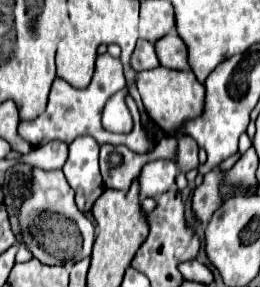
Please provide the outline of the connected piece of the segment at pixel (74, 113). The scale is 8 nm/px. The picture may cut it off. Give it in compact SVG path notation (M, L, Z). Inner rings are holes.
M108 53L104 55L98 55L96 57L96 67L94 67L94 77L90 81L88 87L84 89L78 89L78 87L72 87L70 83L66 83L64 79L56 77L54 83L52 83L52 89L50 89L50 97L48 97L48 105L44 109L42 115L38 115L36 119L32 121L20 121L18 125L18 135L28 141L32 147L40 147L40 145L46 145L54 139L58 141L64 141L64 143L72 143L76 137L80 135L90 135L94 137L100 145L102 143L116 143L116 145L128 145L132 151L138 151L138 153L146 153L150 151L152 147L148 147L148 137L144 135L142 127L140 127L140 113L138 113L138 107L136 107L136 101L132 97L126 97L126 105L134 117L134 129L126 135L120 135L120 133L110 133L102 127L102 109L104 105L108 103L108 99L120 91L122 87L126 85L126 77L124 77L124 69L122 69L122 63L114 57L110 57Z

